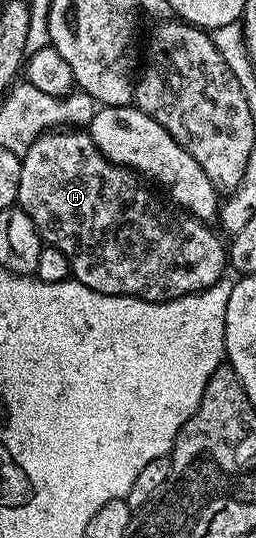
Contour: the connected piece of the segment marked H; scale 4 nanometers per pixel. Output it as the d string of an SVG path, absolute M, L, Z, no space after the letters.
M74 127L67 128L65 131L61 128L53 128L40 134L31 143L26 153L20 157L22 166L20 167L19 193L16 202L17 208L24 210L32 219L32 223L38 228L38 233L42 236L43 242L46 245L51 245L60 251L64 251L64 255L68 255L73 280L80 282L84 287L88 287L92 291L100 291L109 297L139 297L141 301L175 301L177 297L187 297L219 284L223 280L222 272L227 272L228 269L228 249L224 241L221 241L210 230L211 226L207 222L201 221L198 217L192 216L191 213L187 213L185 209L177 208L165 200L162 202L153 193L155 190L135 170L109 161L98 150L89 132L82 131L82 133L77 133L76 130L78 129Z

